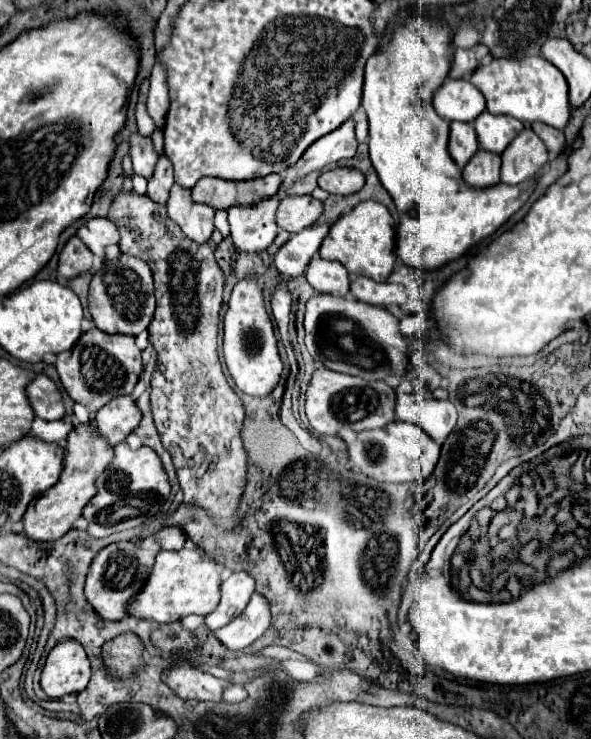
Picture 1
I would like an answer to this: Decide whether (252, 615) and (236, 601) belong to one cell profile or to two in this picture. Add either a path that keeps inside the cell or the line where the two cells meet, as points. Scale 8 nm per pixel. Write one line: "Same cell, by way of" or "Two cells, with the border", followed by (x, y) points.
Two cells, with the border (215, 632), (216, 629), (224, 627), (232, 619), (238, 617), (244, 611), (255, 592)

